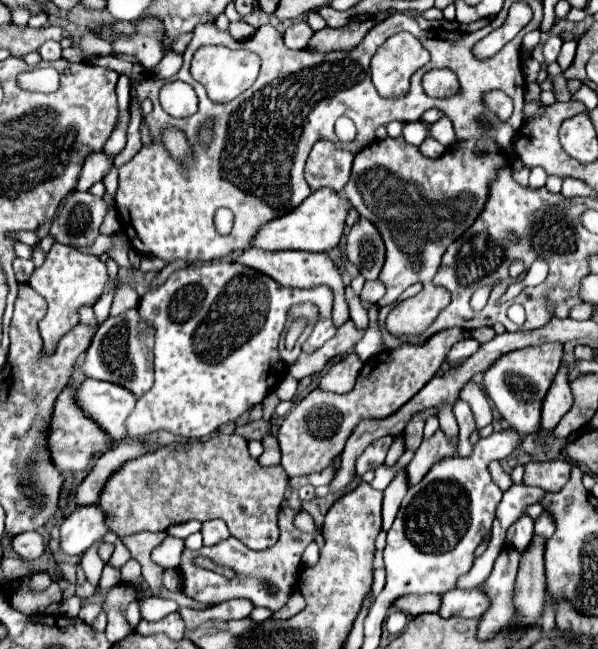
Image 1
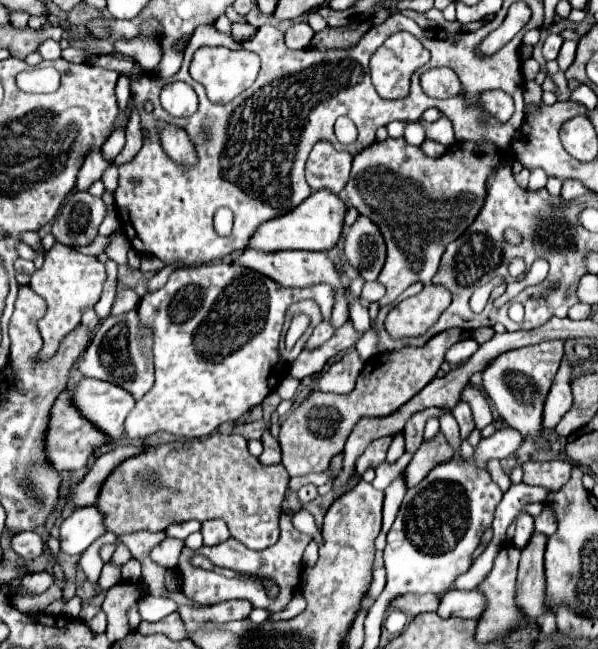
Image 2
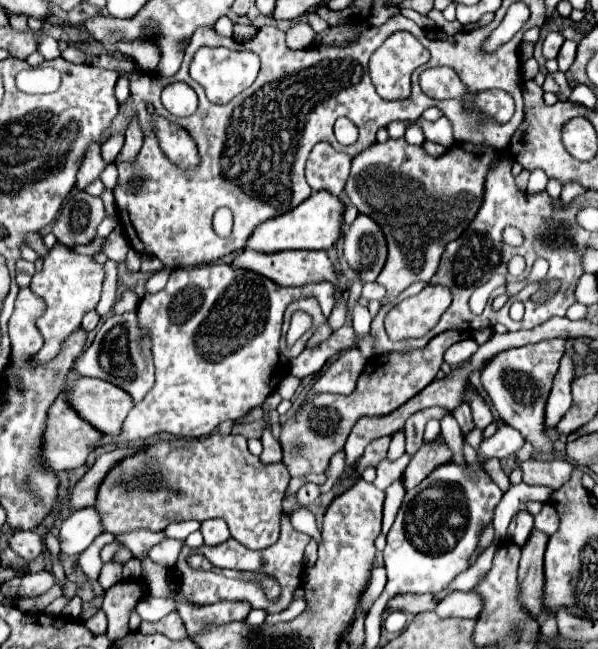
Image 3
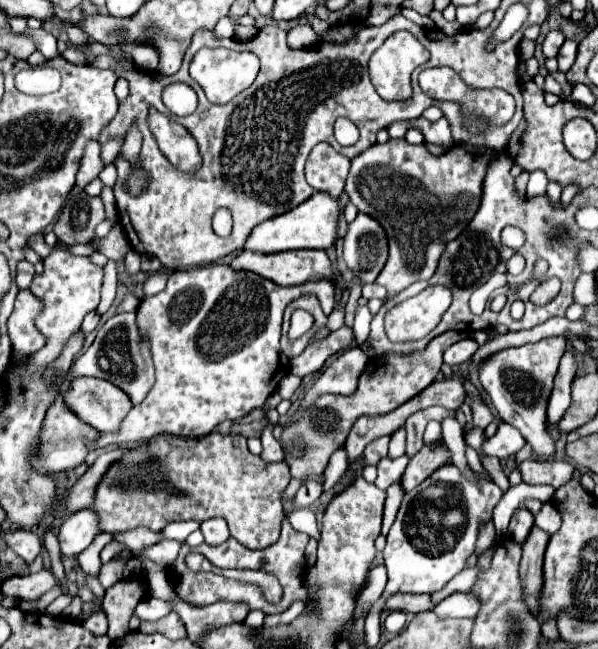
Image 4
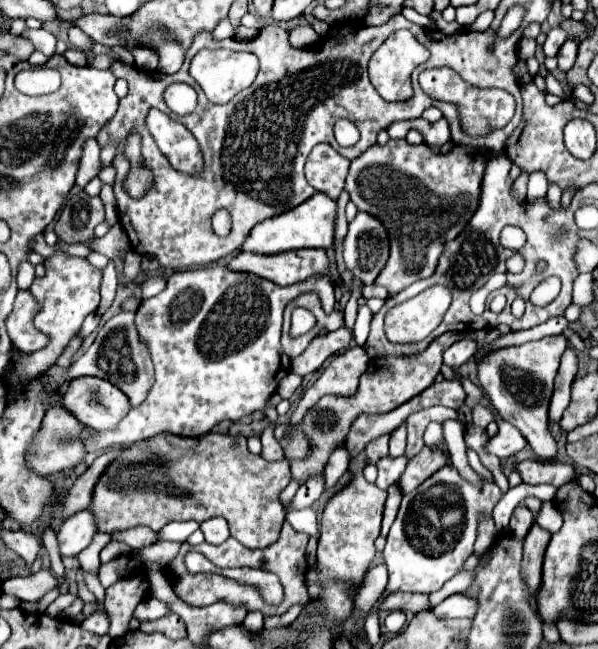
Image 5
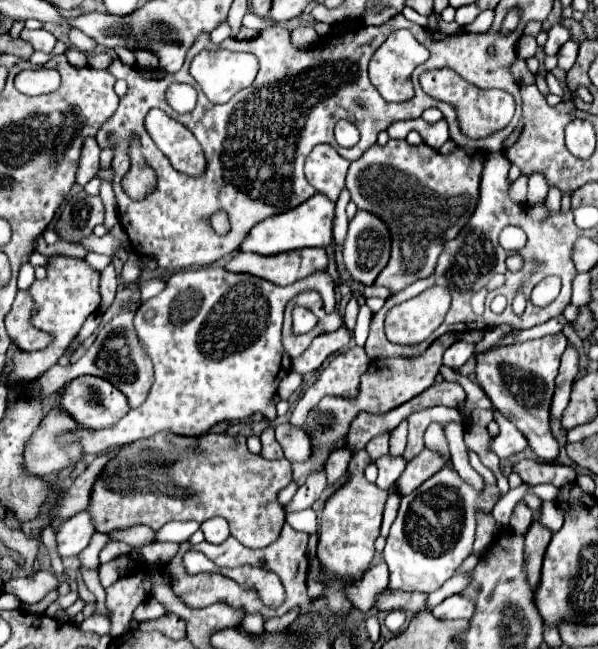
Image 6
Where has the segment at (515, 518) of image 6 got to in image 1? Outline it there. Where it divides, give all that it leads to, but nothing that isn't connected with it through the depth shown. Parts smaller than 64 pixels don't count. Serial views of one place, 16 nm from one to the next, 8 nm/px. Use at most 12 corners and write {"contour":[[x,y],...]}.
{"contour":[[524,514],[508,528],[506,546],[522,552],[534,538],[534,522]]}

